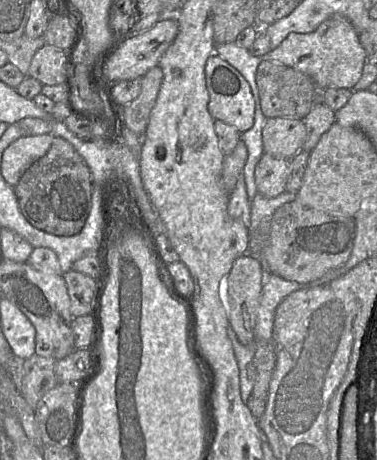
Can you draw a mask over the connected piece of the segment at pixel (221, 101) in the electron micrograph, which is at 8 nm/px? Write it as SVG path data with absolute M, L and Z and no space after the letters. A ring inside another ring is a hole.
M212 54L205 65L206 87L209 93L208 111L214 120L220 120L244 133L254 125L255 102L249 83L228 62Z

